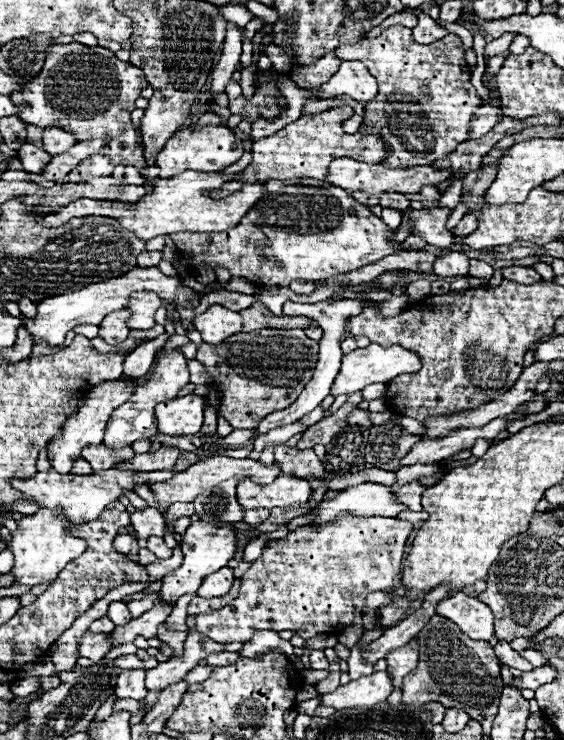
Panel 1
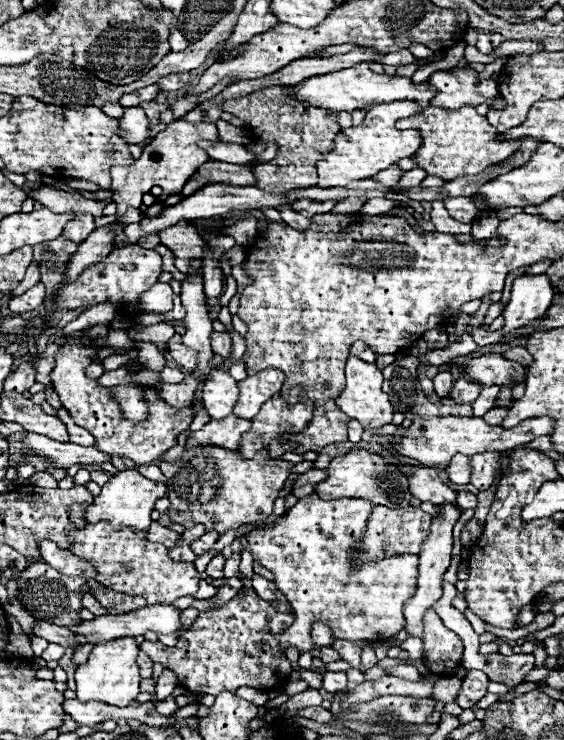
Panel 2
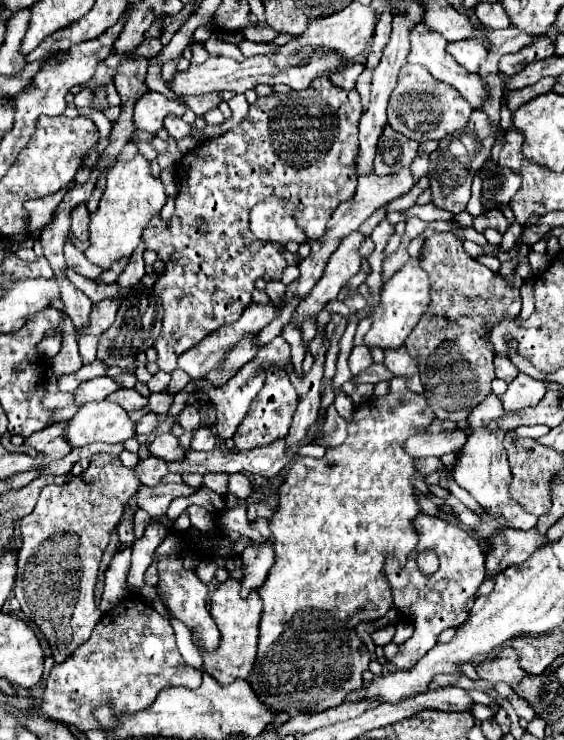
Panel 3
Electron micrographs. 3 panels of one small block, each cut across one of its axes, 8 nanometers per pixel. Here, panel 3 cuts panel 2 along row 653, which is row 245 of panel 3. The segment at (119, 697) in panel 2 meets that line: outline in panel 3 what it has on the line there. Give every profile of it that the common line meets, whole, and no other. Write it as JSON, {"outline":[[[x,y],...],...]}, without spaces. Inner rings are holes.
{"outline":[[[136,154],[128,162],[116,162],[106,172],[106,190],[90,220],[90,248],[84,252],[86,258],[106,270],[122,256],[130,256],[140,244],[142,230],[154,216],[160,214],[164,204],[164,184],[160,178],[152,176],[150,162],[142,154]]]}

